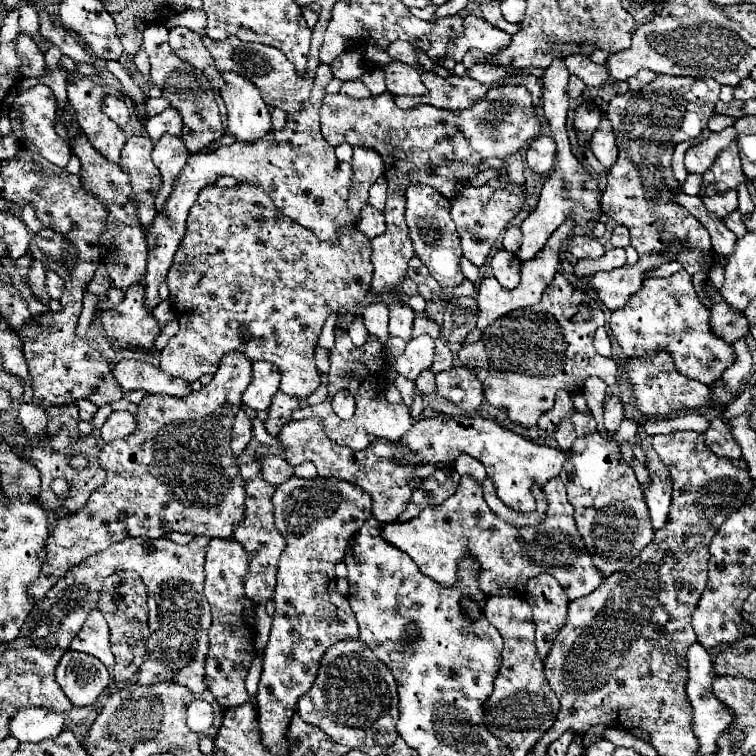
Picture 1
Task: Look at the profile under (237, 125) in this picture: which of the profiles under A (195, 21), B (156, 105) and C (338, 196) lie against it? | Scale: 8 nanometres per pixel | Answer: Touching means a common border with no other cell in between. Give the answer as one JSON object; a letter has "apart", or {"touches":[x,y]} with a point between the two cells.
{"A":"apart","B":"apart","C":{"touches":[256,140]}}

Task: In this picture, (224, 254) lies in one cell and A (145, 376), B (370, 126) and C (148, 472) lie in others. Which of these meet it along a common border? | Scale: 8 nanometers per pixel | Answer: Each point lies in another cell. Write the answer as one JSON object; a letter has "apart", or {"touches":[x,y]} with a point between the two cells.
{"A":{"touches":[173,376]},"B":{"touches":[372,266]},"C":{"touches":[232,352]}}

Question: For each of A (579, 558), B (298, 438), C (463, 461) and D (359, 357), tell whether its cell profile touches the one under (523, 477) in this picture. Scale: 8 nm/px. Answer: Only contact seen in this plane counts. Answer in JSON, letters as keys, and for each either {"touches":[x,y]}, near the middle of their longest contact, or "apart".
{"A":{"touches":[550,481]},"B":{"touches":[404,447]},"C":{"touches":[473,458]},"D":{"touches":[405,433]}}

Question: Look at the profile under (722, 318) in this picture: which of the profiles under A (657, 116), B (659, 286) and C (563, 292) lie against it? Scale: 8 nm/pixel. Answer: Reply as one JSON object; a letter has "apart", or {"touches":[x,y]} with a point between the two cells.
{"A":{"touches":[709,295]},"B":{"touches":[714,331]},"C":"apart"}

